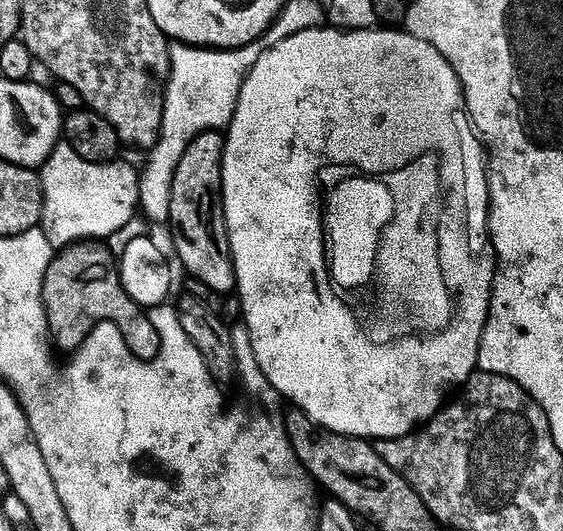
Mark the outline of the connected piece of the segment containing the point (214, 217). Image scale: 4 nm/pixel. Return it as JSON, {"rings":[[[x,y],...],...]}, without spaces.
{"rings":[[[207,130],[182,152],[178,168],[174,168],[174,180],[170,192],[170,212],[167,225],[172,226],[172,246],[180,262],[205,286],[216,294],[236,289],[236,269],[232,263],[228,229],[224,219],[222,192],[222,156],[224,134],[220,130]]]}

